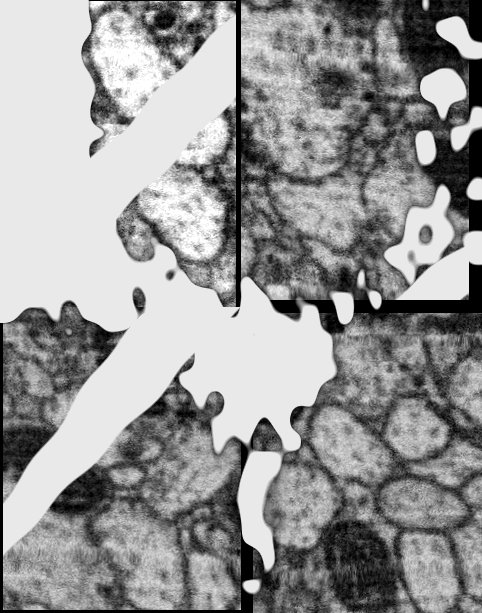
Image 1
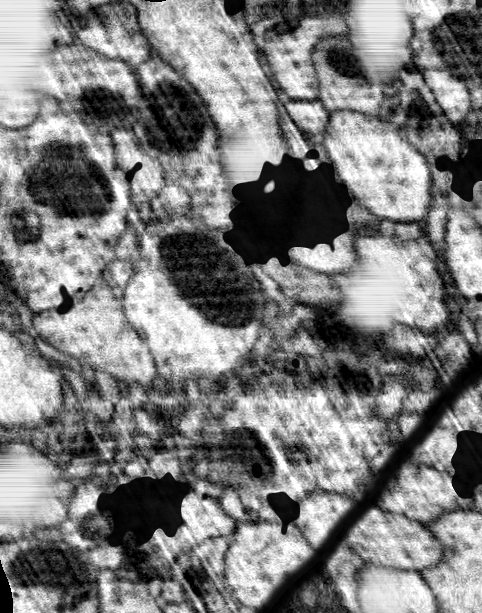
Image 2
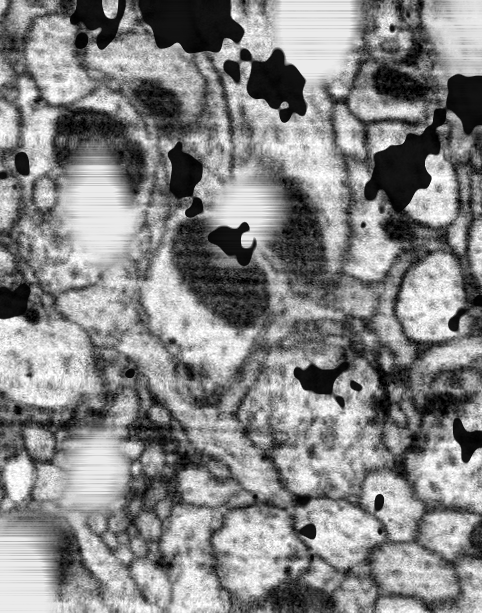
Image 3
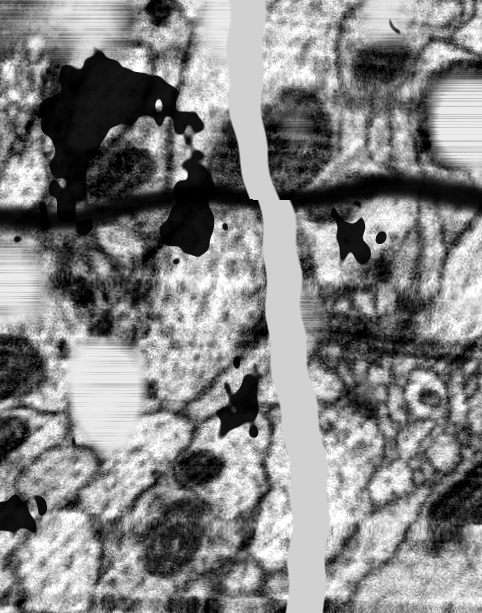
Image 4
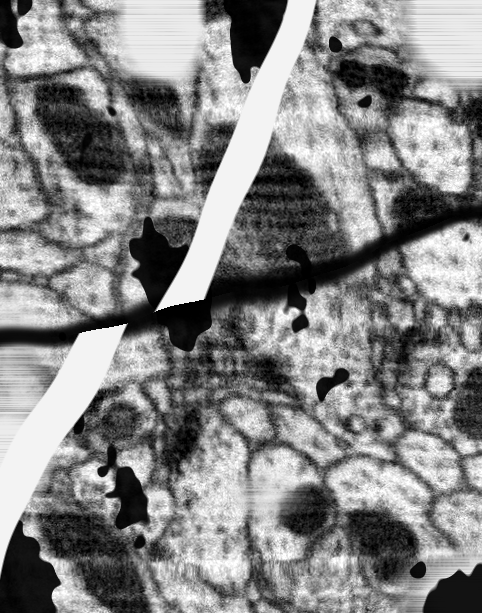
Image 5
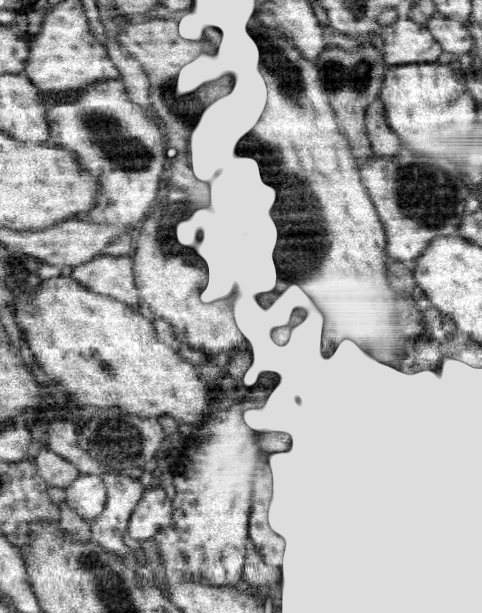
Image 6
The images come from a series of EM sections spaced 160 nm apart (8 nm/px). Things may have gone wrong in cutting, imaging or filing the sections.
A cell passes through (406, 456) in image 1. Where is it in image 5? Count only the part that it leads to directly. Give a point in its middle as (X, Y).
(437, 460)

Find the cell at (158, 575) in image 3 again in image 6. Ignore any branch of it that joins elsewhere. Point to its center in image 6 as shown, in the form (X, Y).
(155, 511)

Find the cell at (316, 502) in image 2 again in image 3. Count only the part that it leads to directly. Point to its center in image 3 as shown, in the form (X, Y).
(347, 536)

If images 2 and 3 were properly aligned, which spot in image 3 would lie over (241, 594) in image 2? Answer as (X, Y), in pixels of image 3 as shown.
(209, 574)

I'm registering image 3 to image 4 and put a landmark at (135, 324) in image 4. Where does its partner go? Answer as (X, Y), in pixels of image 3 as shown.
(390, 427)

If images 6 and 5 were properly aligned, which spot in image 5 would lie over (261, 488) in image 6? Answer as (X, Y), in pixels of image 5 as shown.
(263, 474)

